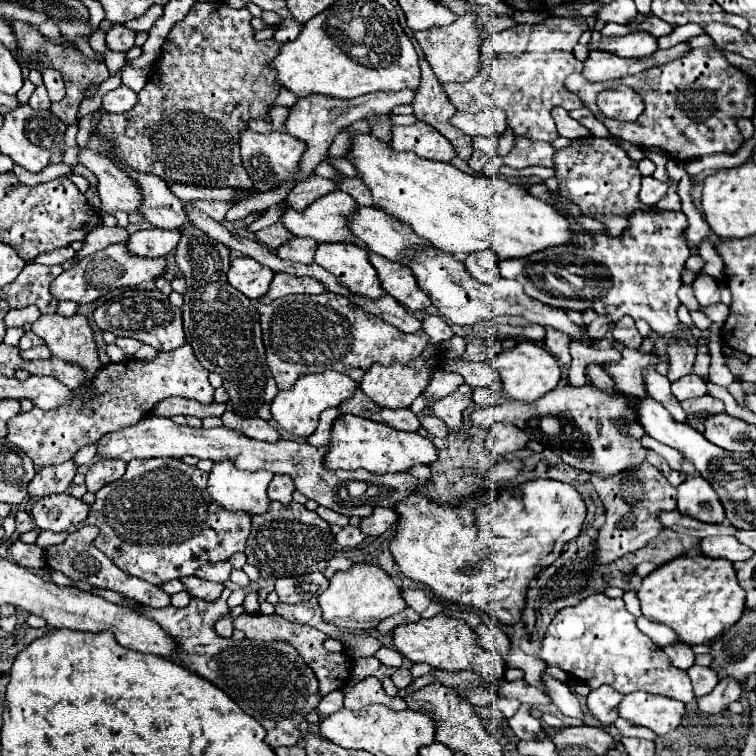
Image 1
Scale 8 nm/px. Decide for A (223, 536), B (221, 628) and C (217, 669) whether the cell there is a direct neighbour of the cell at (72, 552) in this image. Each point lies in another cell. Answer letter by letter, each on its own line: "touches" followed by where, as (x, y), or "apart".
A: touches (117, 565)
B: apart
C: touches (153, 607)

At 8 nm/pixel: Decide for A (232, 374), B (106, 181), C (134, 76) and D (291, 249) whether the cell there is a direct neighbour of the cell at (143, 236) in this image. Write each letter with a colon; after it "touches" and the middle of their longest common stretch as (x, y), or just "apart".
A: touches (173, 230)
B: apart
C: apart
D: apart

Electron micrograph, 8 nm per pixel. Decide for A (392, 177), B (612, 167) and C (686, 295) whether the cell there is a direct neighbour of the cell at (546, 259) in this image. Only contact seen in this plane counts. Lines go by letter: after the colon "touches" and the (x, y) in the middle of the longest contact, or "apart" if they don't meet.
A: touches (548, 246)
B: touches (598, 219)
C: touches (677, 294)

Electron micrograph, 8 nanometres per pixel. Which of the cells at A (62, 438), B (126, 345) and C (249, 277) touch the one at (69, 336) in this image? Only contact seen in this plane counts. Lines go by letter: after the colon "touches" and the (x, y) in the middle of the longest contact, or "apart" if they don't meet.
A: touches (93, 377)
B: apart
C: apart

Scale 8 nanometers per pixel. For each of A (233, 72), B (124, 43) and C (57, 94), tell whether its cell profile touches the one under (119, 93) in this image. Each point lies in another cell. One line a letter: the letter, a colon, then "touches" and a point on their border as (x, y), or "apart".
A: touches (125, 111)
B: apart
C: apart

